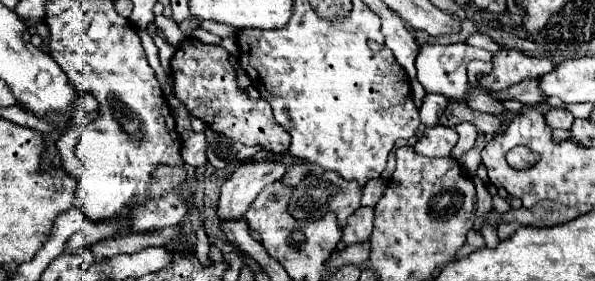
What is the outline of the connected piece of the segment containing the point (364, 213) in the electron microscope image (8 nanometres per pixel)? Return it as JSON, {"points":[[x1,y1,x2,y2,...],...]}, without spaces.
{"points":[[359,207,355,213,355,219,347,219,345,227,343,227,343,241,347,241,347,245,351,243,359,243,371,237,373,231,373,207]]}

